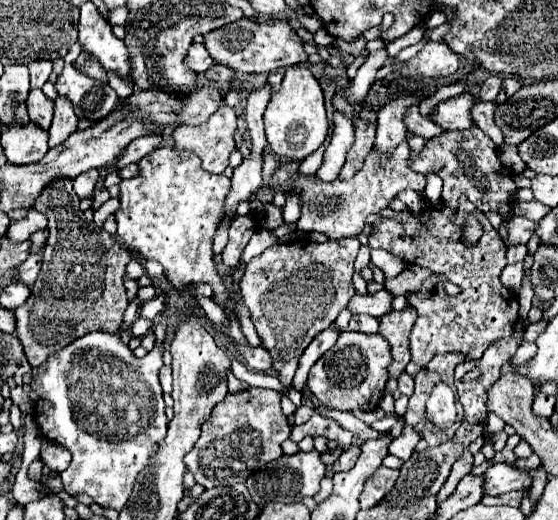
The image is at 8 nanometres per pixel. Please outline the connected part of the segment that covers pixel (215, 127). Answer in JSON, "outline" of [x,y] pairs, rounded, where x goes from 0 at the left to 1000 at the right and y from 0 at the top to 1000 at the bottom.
{"outline":[[[392,206],[364,240],[324,240],[310,256],[310,283],[346,290],[360,302],[364,325],[375,333],[400,333],[410,317],[410,298],[421,287],[418,252],[425,248],[425,221],[414,206]]]}

